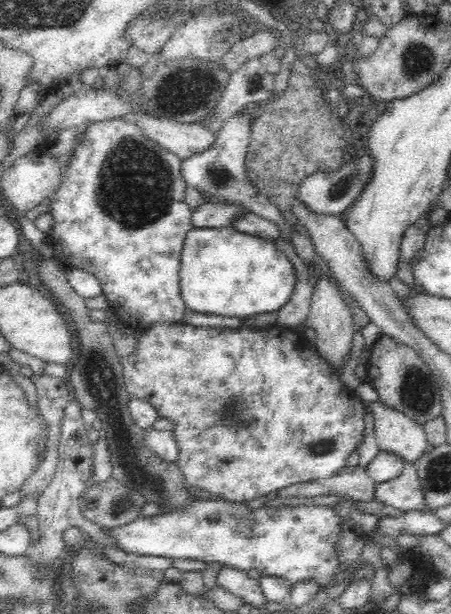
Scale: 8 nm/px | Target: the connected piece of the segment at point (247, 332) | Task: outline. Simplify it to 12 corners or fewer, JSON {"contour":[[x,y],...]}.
{"contour":[[155,323],[125,389],[231,502],[329,478],[365,403],[303,331]]}

